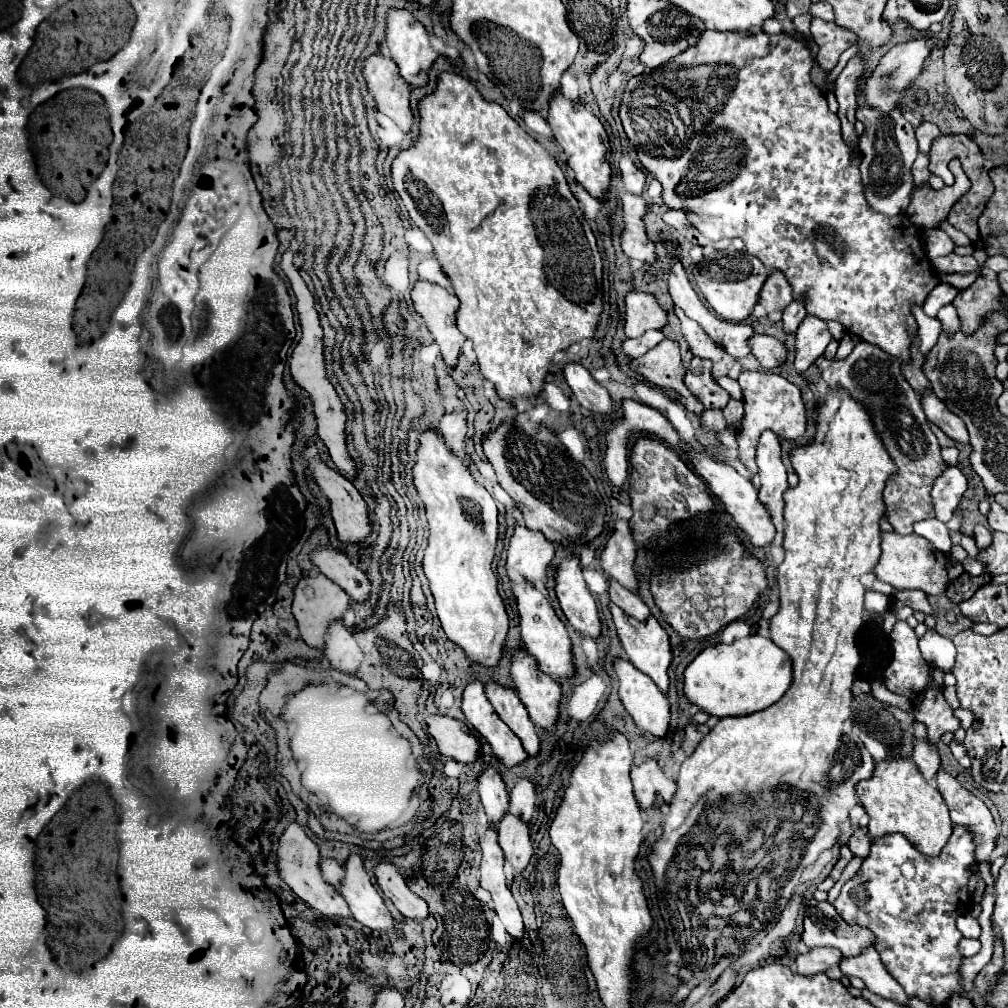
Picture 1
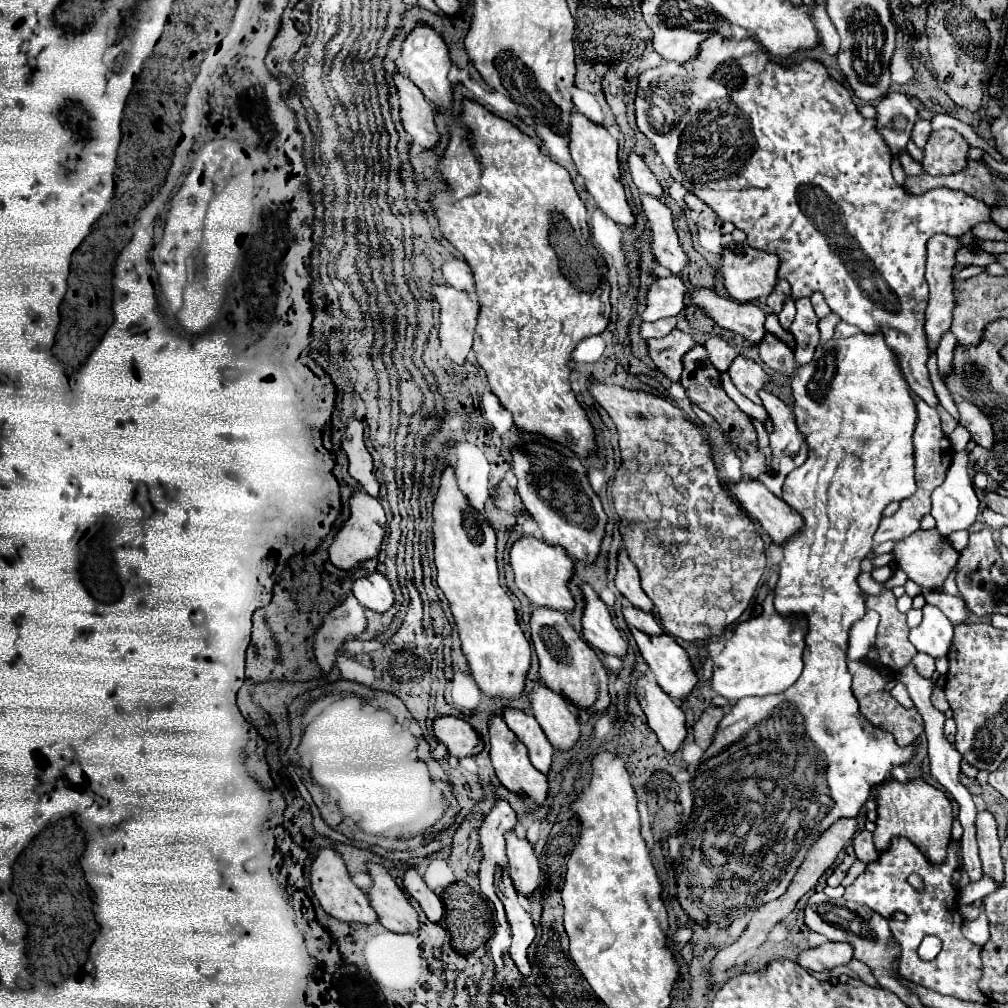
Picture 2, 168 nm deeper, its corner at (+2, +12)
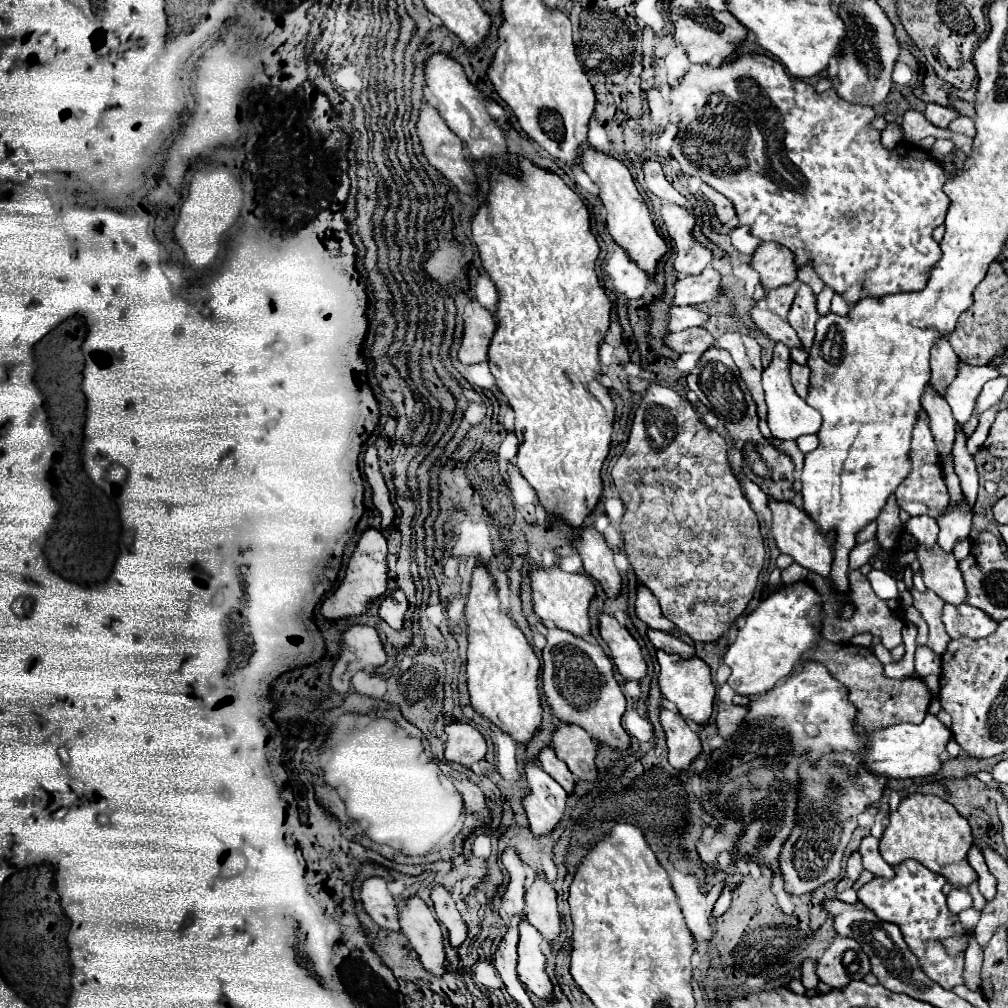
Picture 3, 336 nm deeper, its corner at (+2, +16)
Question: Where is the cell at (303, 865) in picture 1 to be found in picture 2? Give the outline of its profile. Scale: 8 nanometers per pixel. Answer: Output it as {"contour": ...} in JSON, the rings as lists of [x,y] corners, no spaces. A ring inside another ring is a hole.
{"contour":[[[330,848],[318,850],[318,854],[314,856],[314,860],[308,868],[308,876],[310,876],[312,892],[316,894],[322,908],[330,916],[334,916],[342,922],[362,922],[362,924],[376,924],[378,922],[378,914],[374,912],[374,908],[368,900],[368,894],[352,882],[352,876],[350,876],[350,872],[338,852],[334,852]]]}

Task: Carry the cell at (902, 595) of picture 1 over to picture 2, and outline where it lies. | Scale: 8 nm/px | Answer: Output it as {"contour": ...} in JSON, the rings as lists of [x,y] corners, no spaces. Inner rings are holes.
{"contour":[[[922,590],[922,596],[926,598],[928,604],[940,608],[944,616],[952,622],[952,626],[964,624],[970,616],[970,610],[966,608],[964,600],[958,596],[950,596],[946,592],[934,592],[934,590]]]}

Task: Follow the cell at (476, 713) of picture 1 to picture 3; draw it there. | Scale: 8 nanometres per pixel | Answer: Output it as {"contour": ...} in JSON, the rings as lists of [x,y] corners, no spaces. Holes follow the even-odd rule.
{"contour":[[[536,762],[524,764],[524,776],[528,794],[524,796],[522,804],[530,822],[530,830],[534,836],[546,836],[560,822],[568,794]]]}

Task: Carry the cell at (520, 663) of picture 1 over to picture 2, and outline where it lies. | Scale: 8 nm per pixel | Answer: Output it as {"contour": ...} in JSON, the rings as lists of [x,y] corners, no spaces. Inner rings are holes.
{"contour":[[[538,682],[530,692],[530,702],[536,722],[554,748],[560,752],[572,750],[580,738],[580,726],[576,722],[576,712],[566,702],[566,698]]]}

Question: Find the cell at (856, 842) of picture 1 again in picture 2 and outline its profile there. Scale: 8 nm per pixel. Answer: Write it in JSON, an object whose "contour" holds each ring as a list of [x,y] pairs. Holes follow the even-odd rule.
{"contour":[[[862,830],[854,836],[854,842],[852,842],[854,850],[856,850],[856,858],[862,860],[864,864],[870,864],[870,862],[876,862],[878,860],[878,852],[874,848],[874,842],[872,842],[872,834],[868,830]]]}

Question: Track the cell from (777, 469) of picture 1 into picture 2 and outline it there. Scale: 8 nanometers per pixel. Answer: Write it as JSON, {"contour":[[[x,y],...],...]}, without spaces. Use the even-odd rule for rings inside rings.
{"contour":[[[760,390],[758,396],[760,396],[764,408],[768,410],[772,426],[774,426],[774,430],[770,432],[770,448],[772,448],[770,466],[776,476],[780,458],[794,456],[800,450],[800,446],[804,444],[804,434],[796,426],[796,416],[794,416],[792,408],[782,398],[774,396],[768,390]]]}

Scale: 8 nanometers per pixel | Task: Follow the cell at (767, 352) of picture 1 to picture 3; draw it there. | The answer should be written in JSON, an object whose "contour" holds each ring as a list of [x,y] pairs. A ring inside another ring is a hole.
{"contour":[[[790,362],[790,380],[792,380],[796,394],[802,398],[806,398],[806,394],[808,394],[808,378],[810,378],[808,366],[800,366],[796,362]]]}

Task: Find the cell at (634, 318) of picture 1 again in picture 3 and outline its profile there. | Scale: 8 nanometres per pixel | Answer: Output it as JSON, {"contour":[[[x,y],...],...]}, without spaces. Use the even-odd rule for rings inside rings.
{"contour":[[[708,266],[698,276],[678,278],[674,282],[674,290],[676,294],[674,294],[672,306],[688,306],[688,304],[702,304],[702,302],[714,300],[722,296],[720,274],[712,266]]]}

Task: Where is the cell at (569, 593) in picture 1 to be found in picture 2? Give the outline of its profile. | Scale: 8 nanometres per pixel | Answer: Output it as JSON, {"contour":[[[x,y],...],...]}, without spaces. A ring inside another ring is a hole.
{"contour":[[[586,584],[584,588],[584,616],[582,616],[582,632],[590,646],[600,650],[602,654],[624,658],[628,654],[628,644],[620,636],[620,632],[612,624],[612,616],[600,596]]]}

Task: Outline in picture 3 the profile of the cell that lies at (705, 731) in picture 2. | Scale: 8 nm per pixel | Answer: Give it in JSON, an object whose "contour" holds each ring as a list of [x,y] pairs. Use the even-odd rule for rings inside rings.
{"contour":[[[718,704],[718,712],[716,712],[716,728],[718,728],[718,736],[726,738],[730,736],[744,720],[744,714],[748,712],[748,708],[744,706],[736,706],[736,704]]]}

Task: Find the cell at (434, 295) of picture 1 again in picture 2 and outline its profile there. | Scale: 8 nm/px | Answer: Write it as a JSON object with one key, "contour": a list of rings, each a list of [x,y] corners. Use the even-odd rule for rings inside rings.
{"contour":[[[434,286],[434,296],[442,308],[440,344],[452,362],[464,364],[468,352],[472,350],[472,336],[480,304],[466,292],[452,286]]]}

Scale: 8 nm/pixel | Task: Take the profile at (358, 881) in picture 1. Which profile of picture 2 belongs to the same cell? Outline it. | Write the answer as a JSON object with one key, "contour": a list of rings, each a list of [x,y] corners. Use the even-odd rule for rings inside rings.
{"contour":[[[368,864],[374,886],[368,890],[372,906],[380,916],[380,924],[392,932],[406,934],[420,930],[420,918],[412,906],[412,898],[392,878],[392,874],[380,864]]]}

